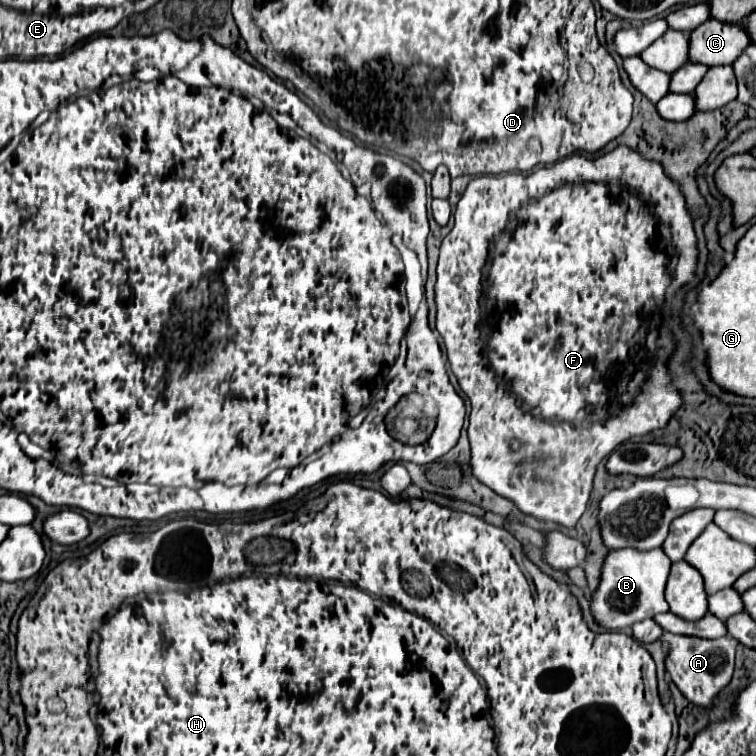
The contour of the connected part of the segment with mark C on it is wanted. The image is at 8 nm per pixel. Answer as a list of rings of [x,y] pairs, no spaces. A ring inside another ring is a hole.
[[[710,20],[690,32],[690,62],[704,66],[732,64],[748,44],[750,38],[738,24]]]

